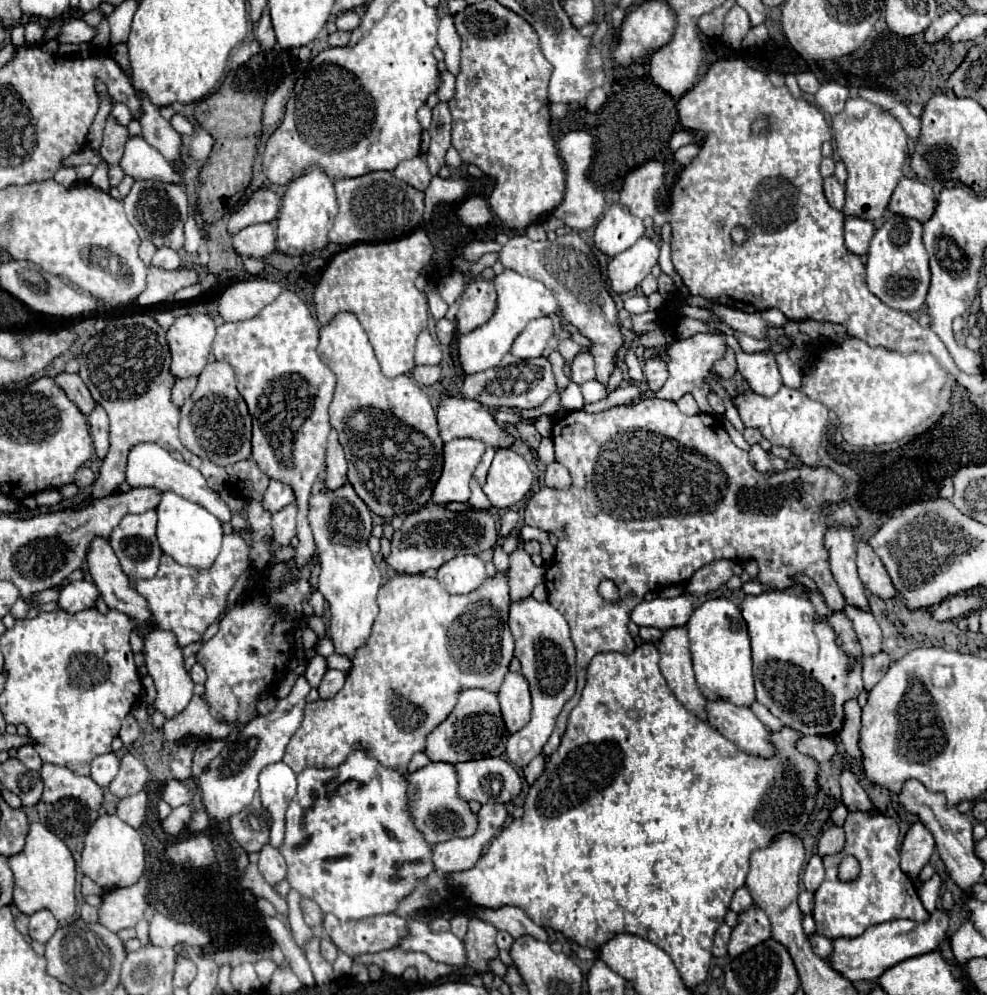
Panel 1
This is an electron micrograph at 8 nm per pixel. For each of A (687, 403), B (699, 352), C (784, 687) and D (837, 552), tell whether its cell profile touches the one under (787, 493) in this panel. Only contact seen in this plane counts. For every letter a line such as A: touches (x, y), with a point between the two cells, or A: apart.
A: touches (685, 413)
B: touches (663, 399)
C: touches (786, 590)
D: touches (829, 561)

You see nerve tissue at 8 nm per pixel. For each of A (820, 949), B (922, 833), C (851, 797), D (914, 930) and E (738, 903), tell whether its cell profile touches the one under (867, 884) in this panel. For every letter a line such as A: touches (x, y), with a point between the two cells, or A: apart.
A: touches (825, 936)
B: touches (900, 866)
C: touches (864, 812)
D: touches (882, 922)
E: apart

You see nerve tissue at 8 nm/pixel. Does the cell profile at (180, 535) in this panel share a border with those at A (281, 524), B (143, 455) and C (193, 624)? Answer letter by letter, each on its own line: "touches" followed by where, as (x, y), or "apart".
A: apart
B: touches (195, 502)
C: touches (196, 566)

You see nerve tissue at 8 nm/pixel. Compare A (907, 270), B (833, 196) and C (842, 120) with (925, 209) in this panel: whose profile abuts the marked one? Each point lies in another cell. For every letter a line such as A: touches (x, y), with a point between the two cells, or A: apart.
A: touches (908, 217)
B: apart
C: touches (893, 191)

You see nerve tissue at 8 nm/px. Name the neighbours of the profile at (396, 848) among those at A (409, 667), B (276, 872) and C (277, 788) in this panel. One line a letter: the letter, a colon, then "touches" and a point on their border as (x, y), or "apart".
A: touches (346, 759)
B: touches (285, 862)
C: touches (286, 811)

